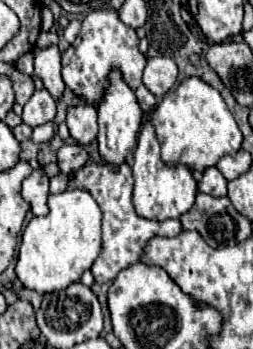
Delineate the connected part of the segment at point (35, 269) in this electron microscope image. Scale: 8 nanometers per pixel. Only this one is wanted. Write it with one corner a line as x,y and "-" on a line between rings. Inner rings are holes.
64,190
50,194
48,216
32,218
22,234
16,276
18,280
40,294
58,292
78,282
82,272
88,270
100,252
100,222
102,212
88,190

